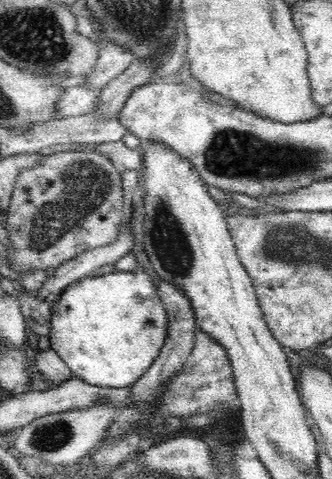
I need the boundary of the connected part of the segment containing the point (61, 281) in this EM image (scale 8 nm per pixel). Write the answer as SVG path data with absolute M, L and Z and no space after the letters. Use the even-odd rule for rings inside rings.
M129 224L129 227L121 227L118 230L118 238L112 244L83 252L55 268L54 274L49 276L37 290L37 299L47 301L52 292L60 294L73 282L90 277L96 268L114 264L122 256L128 254L132 248L134 248L134 237Z

